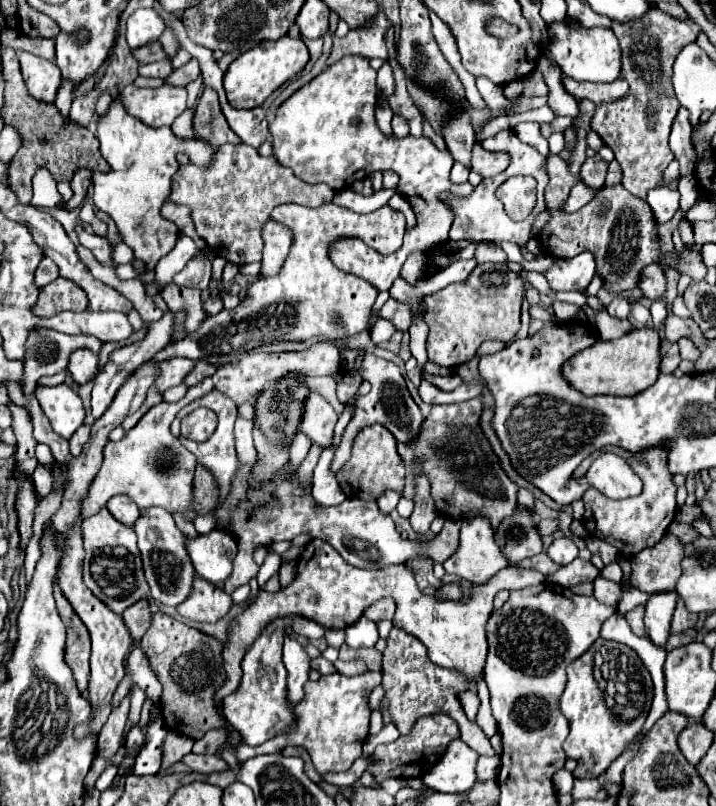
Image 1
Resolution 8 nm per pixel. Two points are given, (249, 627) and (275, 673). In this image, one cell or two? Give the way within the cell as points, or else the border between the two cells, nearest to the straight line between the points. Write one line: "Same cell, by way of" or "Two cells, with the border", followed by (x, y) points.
Two cells, with the border (242, 671), (241, 663), (247, 649), (261, 634), (263, 627), (266, 627), (267, 623), (276, 618)

